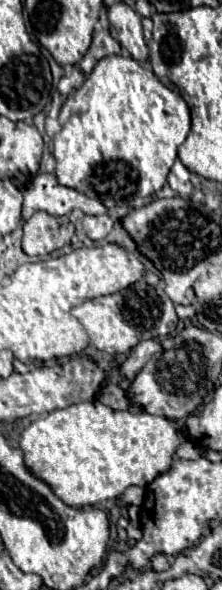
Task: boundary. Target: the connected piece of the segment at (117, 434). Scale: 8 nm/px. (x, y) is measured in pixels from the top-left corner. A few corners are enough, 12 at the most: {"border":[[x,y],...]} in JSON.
{"border":[[100,401],[20,435],[26,469],[70,507],[146,487],[186,441]]}

